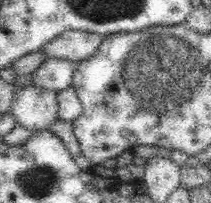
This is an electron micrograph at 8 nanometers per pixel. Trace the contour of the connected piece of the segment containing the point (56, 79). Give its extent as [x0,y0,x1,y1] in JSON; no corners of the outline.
[32,58,75,91]

